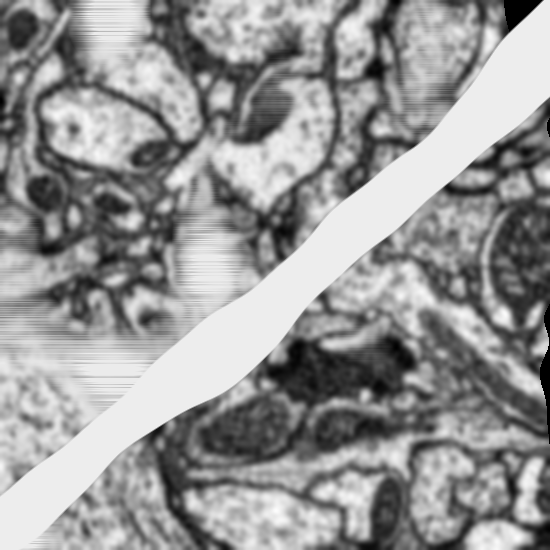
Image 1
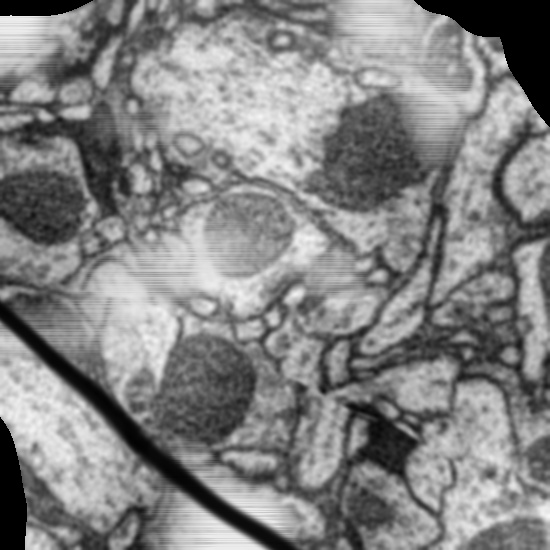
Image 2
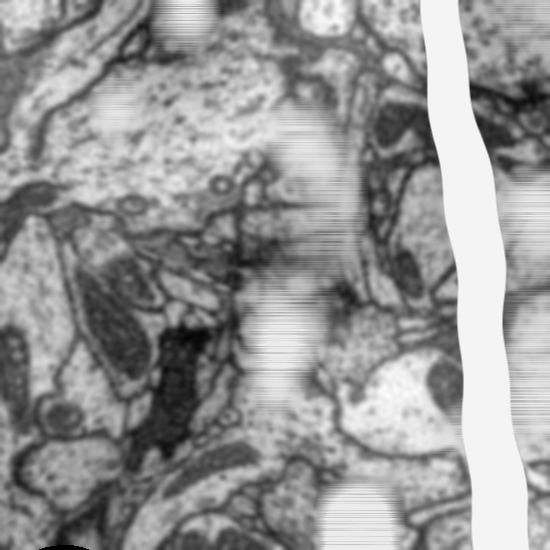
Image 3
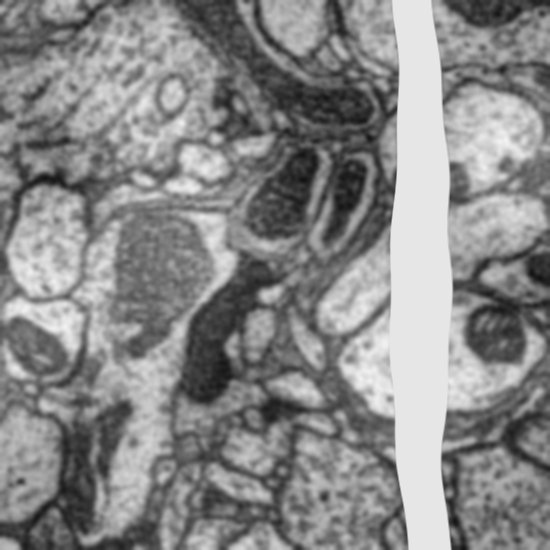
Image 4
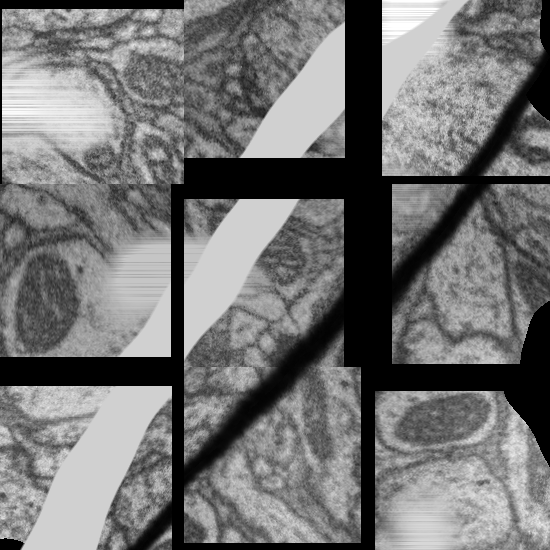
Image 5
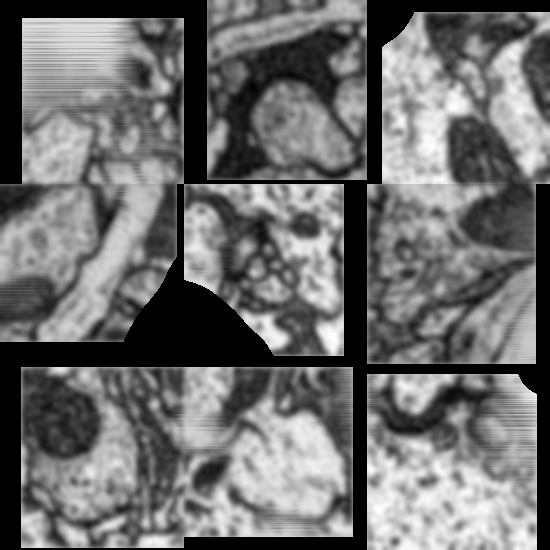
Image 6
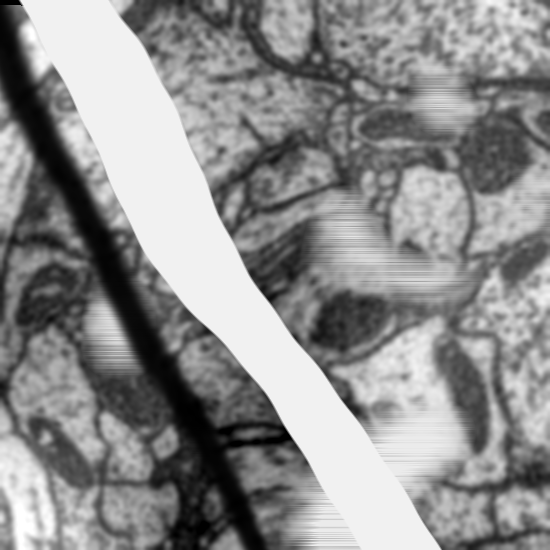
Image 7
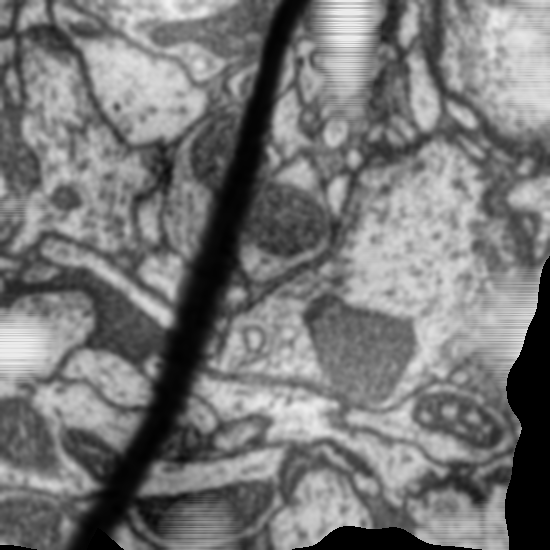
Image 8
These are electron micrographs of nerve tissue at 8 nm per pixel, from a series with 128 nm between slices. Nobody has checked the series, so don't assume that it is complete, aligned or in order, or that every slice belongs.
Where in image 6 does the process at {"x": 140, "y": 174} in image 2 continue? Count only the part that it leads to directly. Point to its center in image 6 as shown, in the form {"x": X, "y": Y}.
{"x": 131, "y": 140}

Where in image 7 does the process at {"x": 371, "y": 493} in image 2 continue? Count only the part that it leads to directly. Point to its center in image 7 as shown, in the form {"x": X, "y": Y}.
{"x": 144, "y": 516}

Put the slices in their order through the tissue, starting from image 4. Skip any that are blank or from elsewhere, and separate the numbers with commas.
4, 5, 1, 3, 7, 6, 8, 2

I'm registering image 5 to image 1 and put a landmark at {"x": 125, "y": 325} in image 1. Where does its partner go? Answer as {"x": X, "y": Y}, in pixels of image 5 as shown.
{"x": 294, "y": 234}

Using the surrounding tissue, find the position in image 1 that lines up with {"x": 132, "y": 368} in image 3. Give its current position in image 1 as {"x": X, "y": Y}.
{"x": 339, "y": 430}

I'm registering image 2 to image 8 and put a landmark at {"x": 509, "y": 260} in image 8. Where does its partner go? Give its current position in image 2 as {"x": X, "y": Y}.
{"x": 263, "y": 29}

